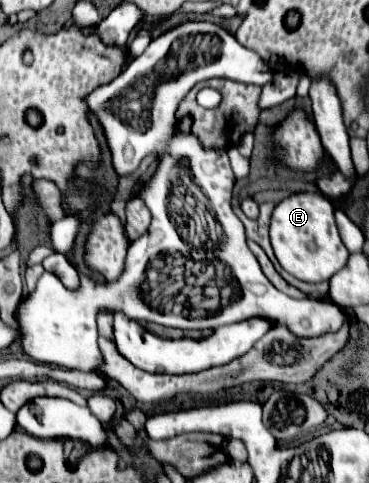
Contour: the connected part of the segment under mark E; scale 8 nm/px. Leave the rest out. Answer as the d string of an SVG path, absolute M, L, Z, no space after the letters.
M297 193L283 199L271 217L271 245L279 265L293 277L307 283L329 281L343 265L347 263L349 251L345 249L335 217L335 209L331 201L315 193Z

